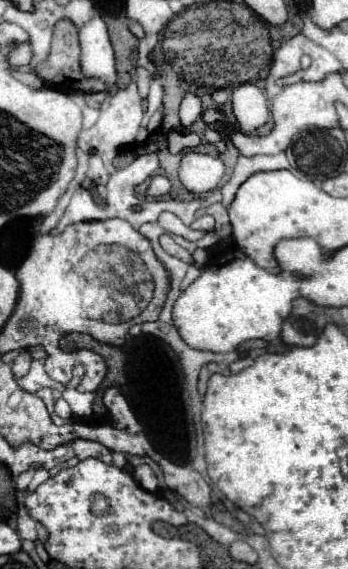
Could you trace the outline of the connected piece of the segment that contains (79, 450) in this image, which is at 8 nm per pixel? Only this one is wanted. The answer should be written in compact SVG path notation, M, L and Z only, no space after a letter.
M75 440L73 442L73 450L75 450L75 456L79 460L85 460L85 458L97 458L105 464L113 464L111 460L111 450L107 450L103 444L99 442L91 442L91 440Z

